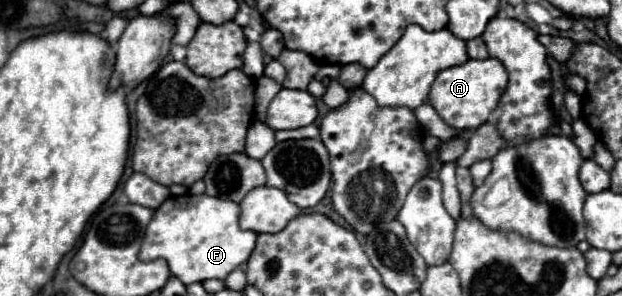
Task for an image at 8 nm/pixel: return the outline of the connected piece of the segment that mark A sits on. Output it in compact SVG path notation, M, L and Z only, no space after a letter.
M491 57L483 61L469 59L463 65L443 69L435 77L431 85L431 93L429 93L429 103L435 107L439 117L449 127L457 131L475 131L479 125L483 125L489 119L505 87L507 87L507 71L501 65L501 61Z

